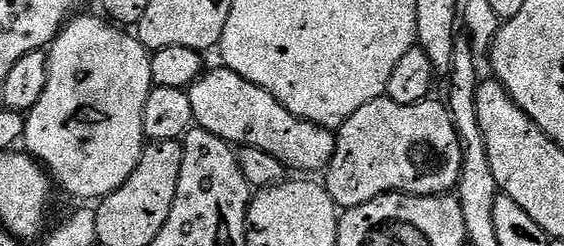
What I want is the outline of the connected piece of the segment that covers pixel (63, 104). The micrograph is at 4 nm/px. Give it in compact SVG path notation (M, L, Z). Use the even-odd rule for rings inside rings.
M72 17L64 25L46 51L45 92L41 92L41 100L25 115L21 142L27 145L26 153L45 167L58 189L60 186L75 198L102 200L129 180L143 155L143 109L153 89L151 54L134 33L102 17L79 17Z

